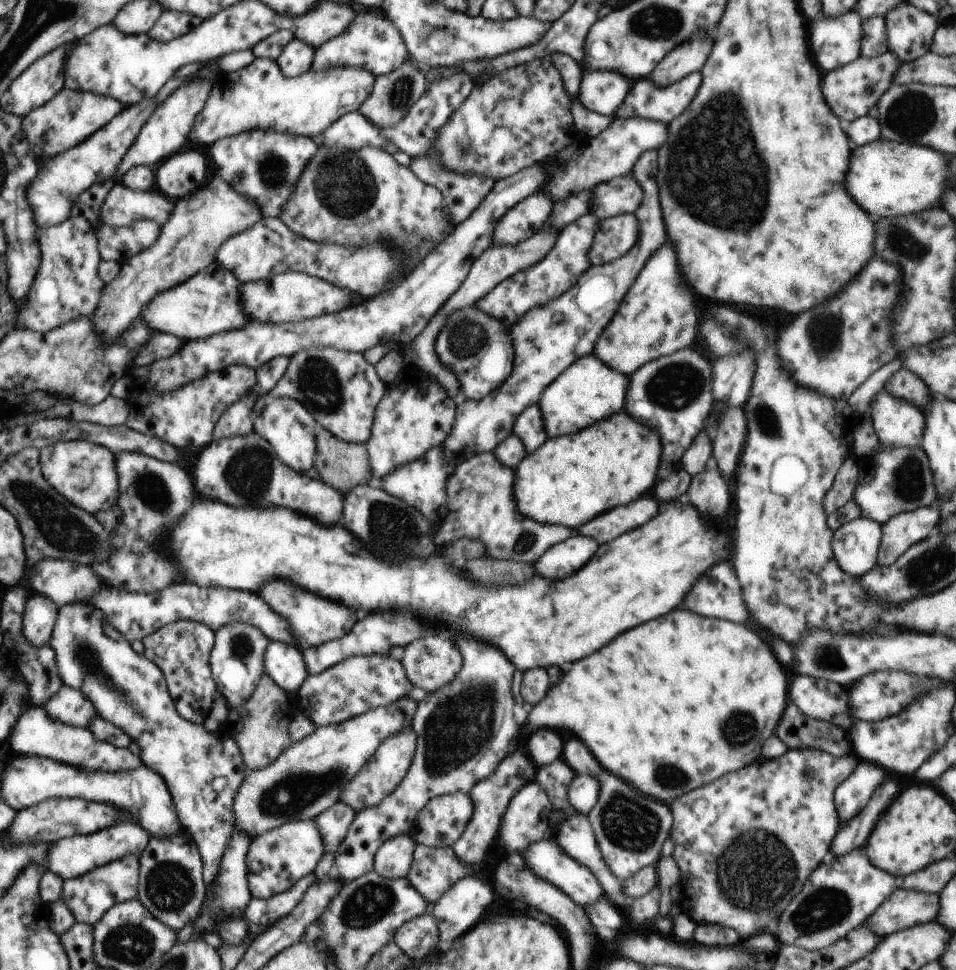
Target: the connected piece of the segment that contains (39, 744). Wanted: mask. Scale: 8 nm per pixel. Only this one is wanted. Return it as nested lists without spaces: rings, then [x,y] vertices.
[[[31,704],[30,710],[19,716],[20,724],[8,736],[12,750],[18,755],[48,757],[67,765],[105,773],[130,772],[143,765],[142,756],[134,748],[123,749],[112,743],[98,740],[90,728],[76,727],[62,722],[52,722],[43,707]]]

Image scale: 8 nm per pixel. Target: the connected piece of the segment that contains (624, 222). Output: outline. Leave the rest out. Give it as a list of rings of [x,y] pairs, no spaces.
[[[616,216],[600,222],[594,236],[592,248],[588,250],[588,260],[594,266],[618,260],[624,256],[638,240],[639,220],[636,216]]]

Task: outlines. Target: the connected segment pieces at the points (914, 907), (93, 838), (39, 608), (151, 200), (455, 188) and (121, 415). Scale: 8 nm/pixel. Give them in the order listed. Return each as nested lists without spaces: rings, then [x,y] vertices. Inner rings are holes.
[[[900,887],[867,919],[868,928],[877,936],[929,923],[935,920],[939,911],[939,894],[926,894]]]
[[[120,819],[119,823],[112,823],[111,827],[106,827],[104,830],[87,835],[74,835],[55,842],[56,848],[52,848],[52,860],[48,860],[46,868],[63,877],[64,881],[76,878],[113,860],[122,859],[123,856],[142,855],[147,848],[148,838],[150,838],[148,832],[142,830],[138,824],[134,824],[132,820]]]
[[[34,596],[26,602],[26,612],[22,620],[25,639],[36,648],[48,645],[54,634],[58,608],[52,600],[44,596]]]
[[[116,182],[100,205],[100,225],[128,226],[140,219],[155,220],[160,226],[167,222],[175,210],[175,203],[152,191],[132,191]]]
[[[430,152],[424,154],[424,156],[411,159],[409,165],[411,171],[426,184],[436,187],[443,196],[443,201],[447,212],[450,212],[454,224],[460,224],[464,222],[476,208],[478,204],[485,199],[488,190],[492,190],[495,180],[490,178],[478,177],[474,175],[459,175],[446,169],[438,158],[438,155],[432,155]]]
[[[108,396],[108,400],[104,400],[98,406],[70,402],[70,408],[72,408],[74,420],[88,420],[102,426],[122,426],[122,424],[127,424],[128,420],[128,404],[112,396]]]

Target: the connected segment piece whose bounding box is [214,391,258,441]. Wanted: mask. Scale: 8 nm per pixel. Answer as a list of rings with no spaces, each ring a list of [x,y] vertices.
[[[258,391],[228,407],[226,413],[218,422],[214,430],[214,440],[219,441],[230,437],[243,437],[255,432],[252,419],[253,400]]]

